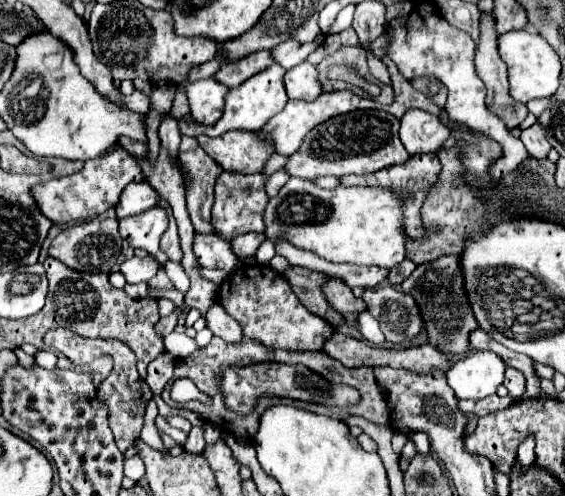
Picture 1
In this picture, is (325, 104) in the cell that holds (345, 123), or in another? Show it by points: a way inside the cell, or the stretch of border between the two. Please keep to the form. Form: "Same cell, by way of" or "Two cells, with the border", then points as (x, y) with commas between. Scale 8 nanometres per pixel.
Two cells, with the border (296, 152), (303, 143), (303, 138), (315, 126), (335, 116), (339, 116), (339, 114), (346, 114), (347, 112), (360, 109), (378, 109)

